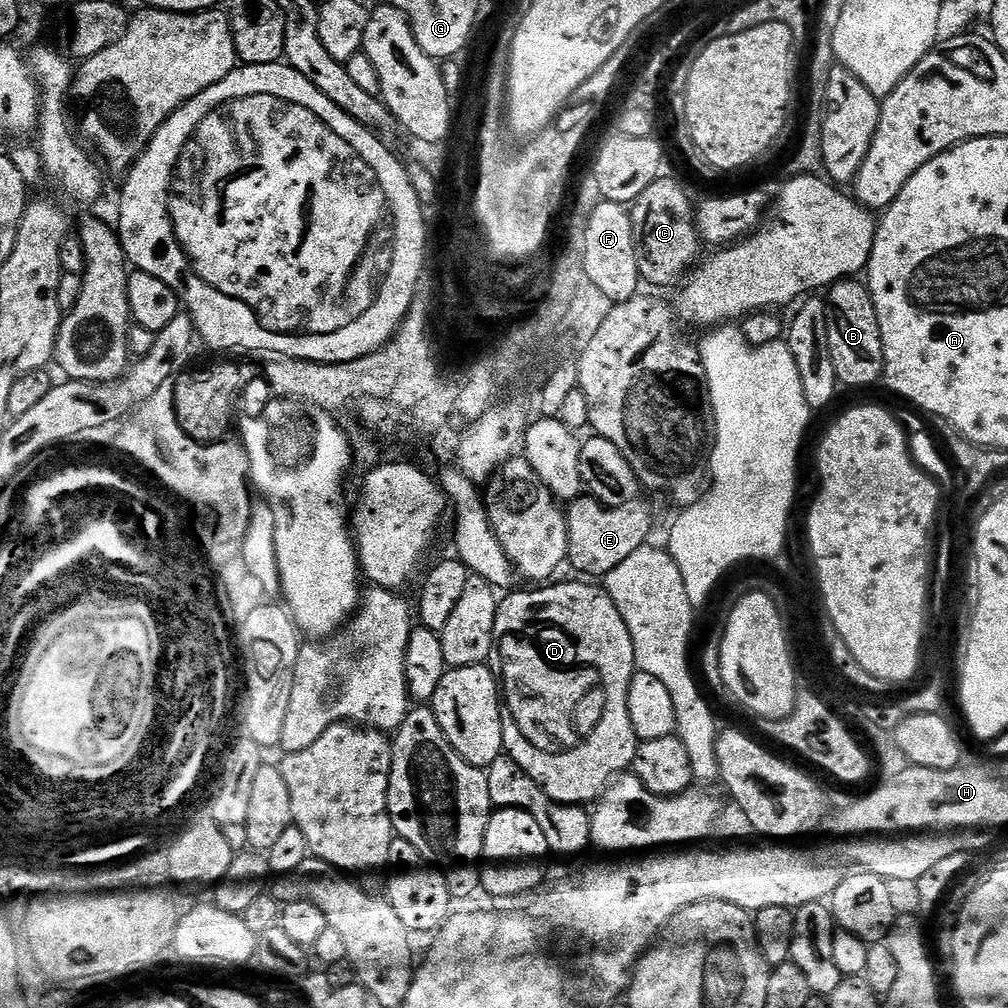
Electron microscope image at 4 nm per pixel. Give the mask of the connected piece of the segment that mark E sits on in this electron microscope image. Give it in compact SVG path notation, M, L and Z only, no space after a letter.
M581 495L579 500L571 501L567 505L568 520L568 555L567 563L572 563L573 573L584 578L602 578L614 566L619 566L625 558L630 558L634 550L645 547L649 543L648 535L652 532L652 508L646 501L634 498L630 502L622 502L613 508L605 508L599 500L591 495Z

